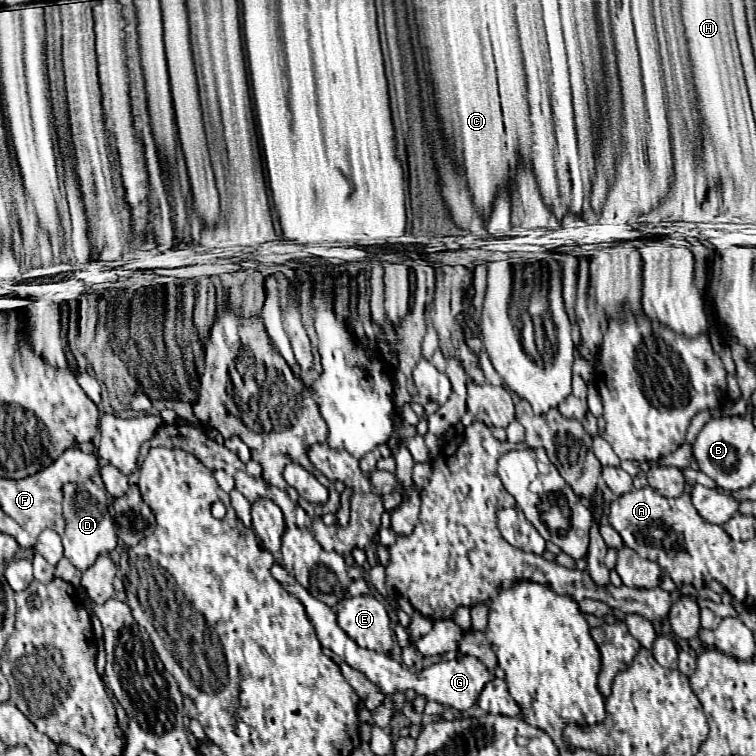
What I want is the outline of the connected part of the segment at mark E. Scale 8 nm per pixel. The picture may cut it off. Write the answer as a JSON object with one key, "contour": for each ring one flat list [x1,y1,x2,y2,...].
{"contour":[[358,595,342,599,336,605,338,625,344,633,354,639,360,647,378,653,388,653,392,649,392,627,384,605,372,595]]}

